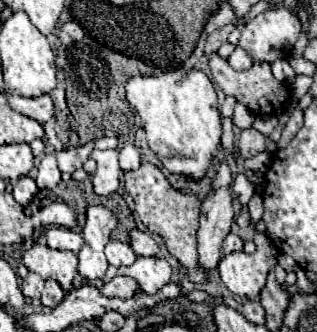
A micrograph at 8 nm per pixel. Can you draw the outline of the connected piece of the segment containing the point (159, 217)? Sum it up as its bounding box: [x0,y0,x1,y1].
[126,164,204,282]

